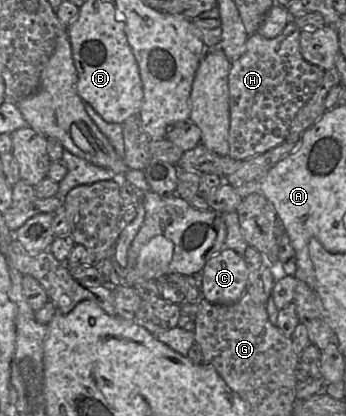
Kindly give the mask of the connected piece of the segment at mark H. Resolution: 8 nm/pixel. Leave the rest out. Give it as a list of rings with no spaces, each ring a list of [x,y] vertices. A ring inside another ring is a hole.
[[[292,20],[278,36],[271,39],[256,32],[248,36],[243,55],[231,63],[228,75],[230,114],[228,156],[230,158],[243,161],[264,154],[285,142],[295,115],[321,83],[325,71],[302,57],[300,35],[301,29]]]

